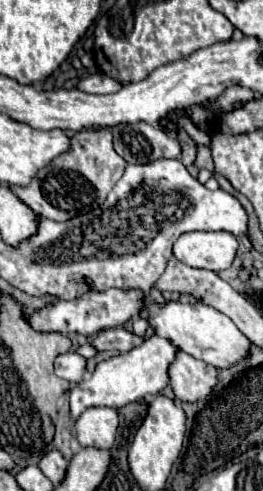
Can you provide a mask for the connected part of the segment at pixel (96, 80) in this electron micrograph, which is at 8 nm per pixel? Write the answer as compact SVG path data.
M94 73L94 75L88 75L84 79L80 79L76 83L76 89L84 91L84 93L116 93L122 89L120 83L116 83L114 79L102 75L102 73Z

